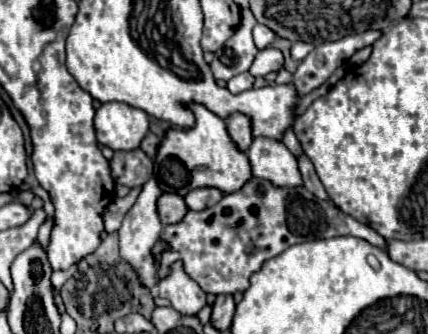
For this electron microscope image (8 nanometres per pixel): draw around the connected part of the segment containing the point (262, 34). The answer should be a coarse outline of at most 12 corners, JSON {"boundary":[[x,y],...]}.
{"boundary":[[256,25],[252,35],[258,49],[274,39],[266,25]]}

